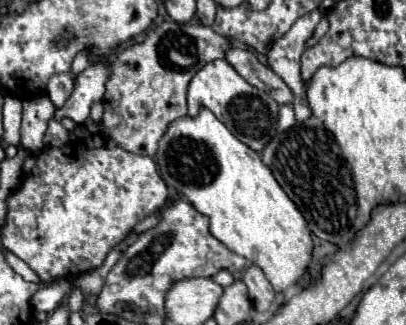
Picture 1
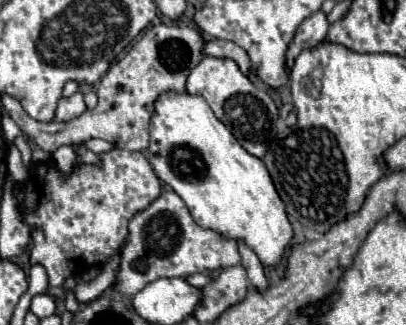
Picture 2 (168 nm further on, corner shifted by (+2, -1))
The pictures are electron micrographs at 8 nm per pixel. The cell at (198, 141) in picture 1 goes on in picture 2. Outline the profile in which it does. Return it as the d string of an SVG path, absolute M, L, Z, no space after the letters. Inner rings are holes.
M176 91L158 95L154 103L154 115L150 119L148 161L154 167L156 175L184 199L198 225L202 225L204 229L218 229L222 237L246 241L246 245L250 245L250 249L266 267L276 265L282 259L284 249L292 239L292 225L288 221L282 199L278 197L274 183L270 181L266 165L262 163L262 159L250 155L224 127L224 123L216 119L204 97Z

